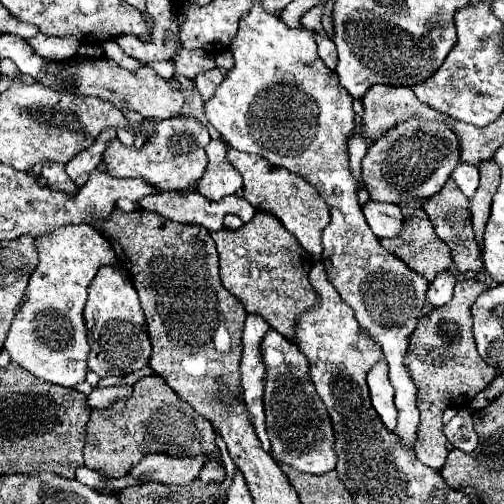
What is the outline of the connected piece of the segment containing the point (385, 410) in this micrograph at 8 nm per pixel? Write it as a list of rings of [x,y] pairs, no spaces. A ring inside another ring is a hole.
[[[378,361],[370,371],[368,371],[368,387],[370,387],[370,399],[372,405],[376,409],[376,413],[380,415],[382,423],[394,431],[396,427],[396,407],[394,407],[394,387],[390,385],[388,379],[388,365],[382,361]]]

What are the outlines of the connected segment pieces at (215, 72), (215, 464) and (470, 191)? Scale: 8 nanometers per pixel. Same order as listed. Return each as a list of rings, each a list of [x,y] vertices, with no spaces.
[[[214,67],[212,71],[202,71],[202,73],[194,79],[196,89],[198,89],[198,93],[200,93],[200,97],[202,97],[204,101],[208,101],[208,99],[214,95],[216,87],[218,87],[222,81],[224,81],[224,75],[222,75],[222,71],[220,71],[218,67]]]
[[[210,459],[210,461],[204,465],[204,469],[200,471],[198,477],[200,477],[202,481],[218,481],[218,483],[222,483],[224,477],[226,477],[226,469],[224,469],[224,465],[222,465],[218,459]]]
[[[458,163],[454,173],[452,173],[456,185],[460,187],[460,191],[472,199],[474,197],[474,191],[476,191],[476,169],[472,165],[466,165],[466,163]]]

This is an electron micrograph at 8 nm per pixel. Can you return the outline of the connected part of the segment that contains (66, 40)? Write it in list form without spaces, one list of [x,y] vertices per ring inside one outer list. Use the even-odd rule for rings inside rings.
[[[38,33],[36,37],[28,39],[32,47],[36,47],[38,55],[50,57],[50,59],[70,59],[76,55],[80,41],[74,37],[48,37],[44,33]]]

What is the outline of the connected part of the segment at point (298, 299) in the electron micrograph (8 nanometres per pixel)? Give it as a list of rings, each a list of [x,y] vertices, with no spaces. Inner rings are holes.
[[[256,211],[254,219],[240,229],[220,229],[210,233],[220,255],[220,279],[224,287],[242,301],[246,313],[258,313],[280,335],[294,339],[294,321],[316,301],[316,293],[308,281],[312,257],[302,251],[298,239],[282,227],[282,223],[266,213]]]

